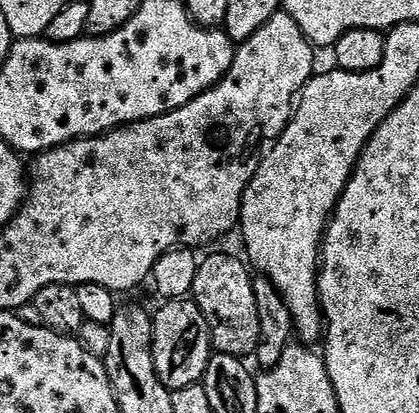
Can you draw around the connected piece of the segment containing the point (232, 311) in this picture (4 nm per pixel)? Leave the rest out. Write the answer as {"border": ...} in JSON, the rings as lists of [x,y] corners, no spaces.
{"border":[[[236,256],[203,257],[198,266],[198,274],[194,274],[190,296],[210,326],[213,349],[217,353],[248,358],[255,353],[260,341],[260,319],[258,302],[254,302],[254,276],[249,265],[241,260]]]}

